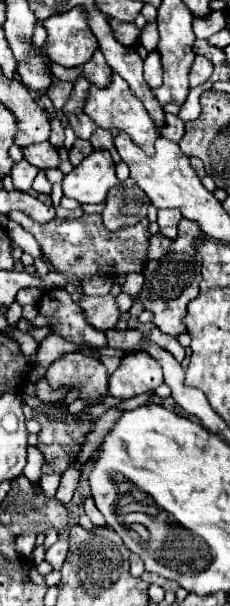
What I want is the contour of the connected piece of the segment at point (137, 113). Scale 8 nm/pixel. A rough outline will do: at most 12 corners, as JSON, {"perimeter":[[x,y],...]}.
{"perimeter":[[120,75],[90,85],[84,113],[154,155],[154,121]]}

